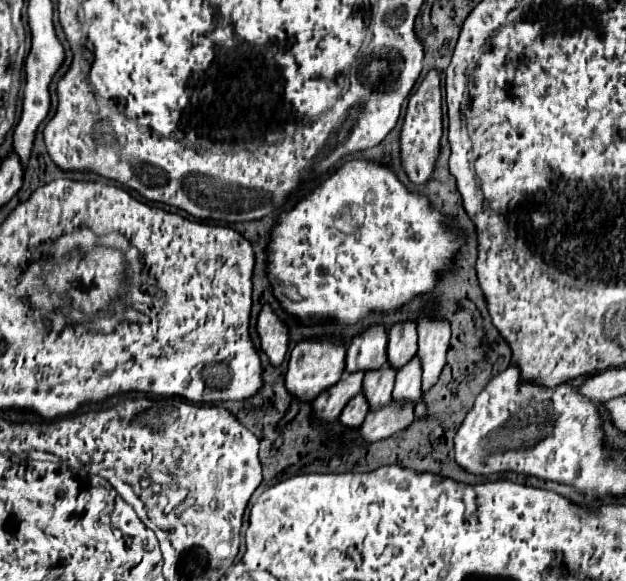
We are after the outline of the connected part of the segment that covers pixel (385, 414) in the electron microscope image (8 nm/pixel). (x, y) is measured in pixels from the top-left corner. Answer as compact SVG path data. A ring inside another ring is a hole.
M394 401L386 409L378 409L378 413L368 413L364 423L360 425L360 439L364 445L372 445L382 441L402 429L406 429L414 421L414 405L410 409L394 409Z

